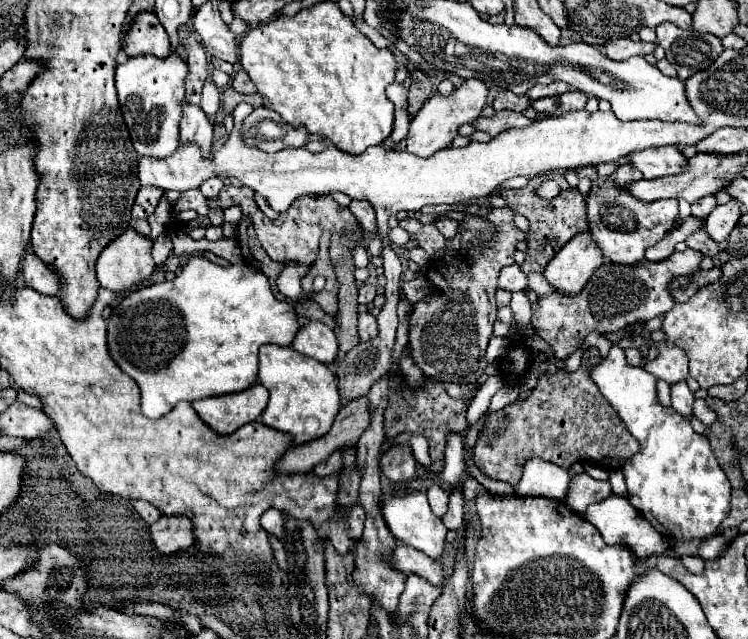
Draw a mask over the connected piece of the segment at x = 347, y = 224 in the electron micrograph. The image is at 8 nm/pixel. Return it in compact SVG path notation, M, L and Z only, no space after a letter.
M223 187L217 197L207 199L207 205L209 205L209 209L227 209L227 207L233 207L233 205L241 207L241 213L251 219L263 249L267 251L267 255L273 257L273 261L281 261L283 263L283 259L293 259L293 261L311 265L317 258L319 237L321 237L323 231L351 235L351 233L355 233L359 229L359 223L353 217L353 213L347 207L341 207L331 195L301 197L291 205L291 209L285 211L285 215L279 215L277 219L269 219L257 207L253 195L255 193L249 187Z

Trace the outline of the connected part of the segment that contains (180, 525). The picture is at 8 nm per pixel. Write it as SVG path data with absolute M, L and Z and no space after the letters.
M161 517L149 525L149 533L157 551L163 555L171 555L193 545L191 523L185 517Z

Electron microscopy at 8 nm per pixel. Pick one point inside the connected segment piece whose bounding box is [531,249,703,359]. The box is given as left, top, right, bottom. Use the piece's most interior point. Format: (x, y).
(617, 296)

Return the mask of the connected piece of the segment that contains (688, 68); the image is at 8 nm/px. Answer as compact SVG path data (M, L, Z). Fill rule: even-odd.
M661 23L655 31L657 43L665 49L665 57L675 67L681 81L709 69L709 65L723 53L721 39L709 33L679 29L673 23Z

